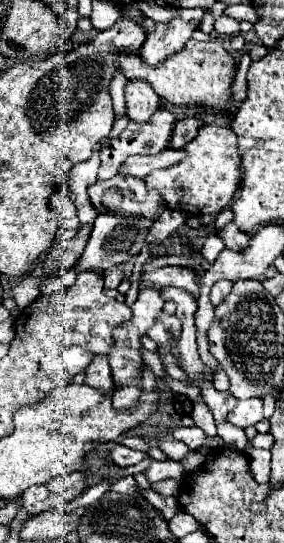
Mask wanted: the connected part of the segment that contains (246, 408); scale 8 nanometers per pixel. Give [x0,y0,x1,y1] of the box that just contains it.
[228,398,262,428]

